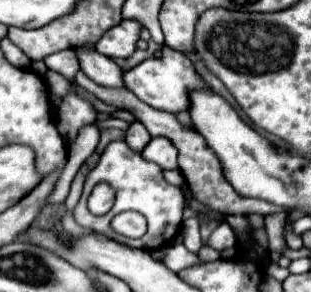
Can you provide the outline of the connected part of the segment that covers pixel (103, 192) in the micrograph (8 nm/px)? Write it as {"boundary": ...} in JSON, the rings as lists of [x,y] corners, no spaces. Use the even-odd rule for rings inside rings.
{"boundary":[[[99,182],[89,196],[89,210],[93,214],[105,214],[113,206],[113,200],[115,200],[115,188],[111,188],[111,184]]]}

